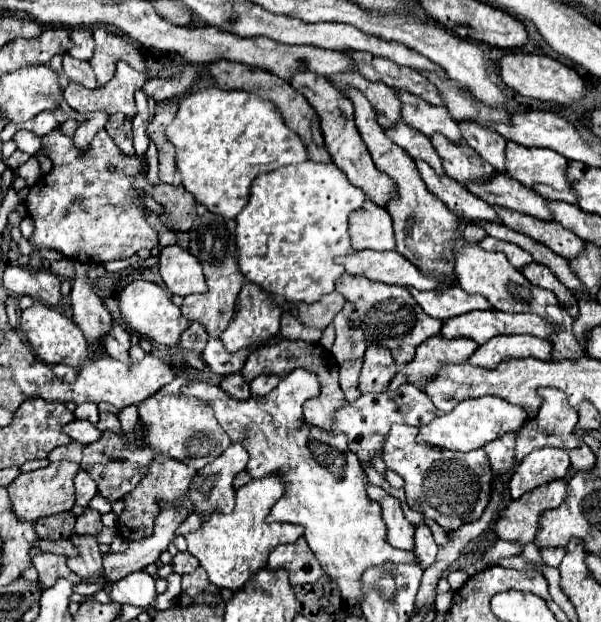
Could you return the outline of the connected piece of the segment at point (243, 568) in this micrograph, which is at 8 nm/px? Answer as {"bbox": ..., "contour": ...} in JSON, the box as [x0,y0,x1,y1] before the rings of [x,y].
{"bbox":[185,471,304,589],"contour":[[[275,471],[275,473],[269,473],[265,475],[263,479],[253,479],[249,481],[247,485],[239,487],[235,491],[235,509],[225,515],[225,513],[215,513],[209,521],[205,521],[197,531],[185,535],[187,539],[187,545],[189,545],[189,553],[193,557],[199,559],[199,565],[207,571],[209,575],[209,581],[217,587],[225,587],[225,589],[241,589],[259,569],[263,569],[267,565],[267,557],[269,553],[277,547],[277,545],[283,545],[283,543],[295,543],[299,537],[303,536],[304,528],[300,525],[293,525],[290,523],[267,523],[265,517],[269,515],[271,507],[279,501],[279,497],[285,493],[285,483],[281,479],[281,471]]]}

